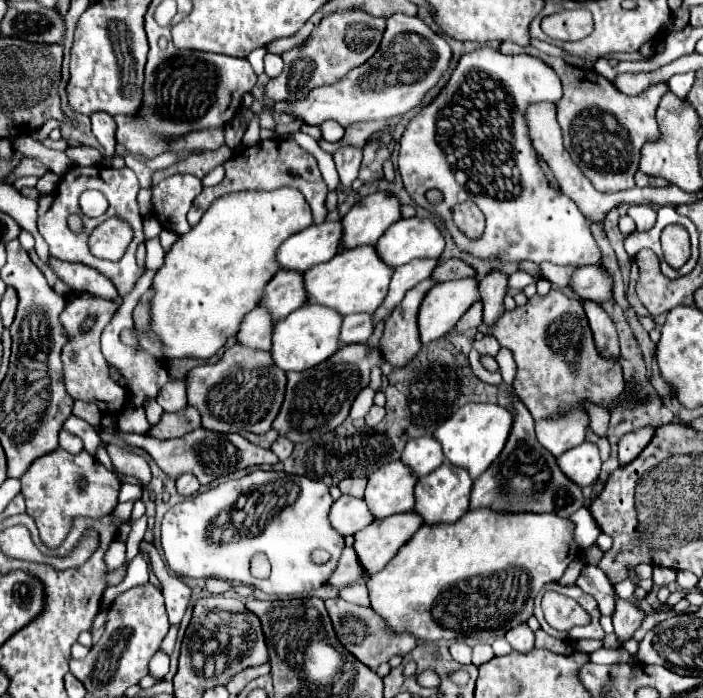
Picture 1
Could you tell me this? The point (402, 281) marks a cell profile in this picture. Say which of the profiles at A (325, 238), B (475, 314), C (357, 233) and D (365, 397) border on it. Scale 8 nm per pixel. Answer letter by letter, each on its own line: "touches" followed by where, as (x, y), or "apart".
A: apart
B: apart
C: apart
D: apart

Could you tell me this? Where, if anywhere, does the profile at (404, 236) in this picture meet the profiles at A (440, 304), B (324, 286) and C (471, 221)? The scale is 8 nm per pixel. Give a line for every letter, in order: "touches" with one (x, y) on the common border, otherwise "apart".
A: apart
B: touches (383, 259)
C: apart

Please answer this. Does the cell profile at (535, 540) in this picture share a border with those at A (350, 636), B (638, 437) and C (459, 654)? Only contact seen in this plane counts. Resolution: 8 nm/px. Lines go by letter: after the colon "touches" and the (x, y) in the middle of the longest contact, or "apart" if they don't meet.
A: touches (390, 627)
B: apart
C: touches (456, 639)

